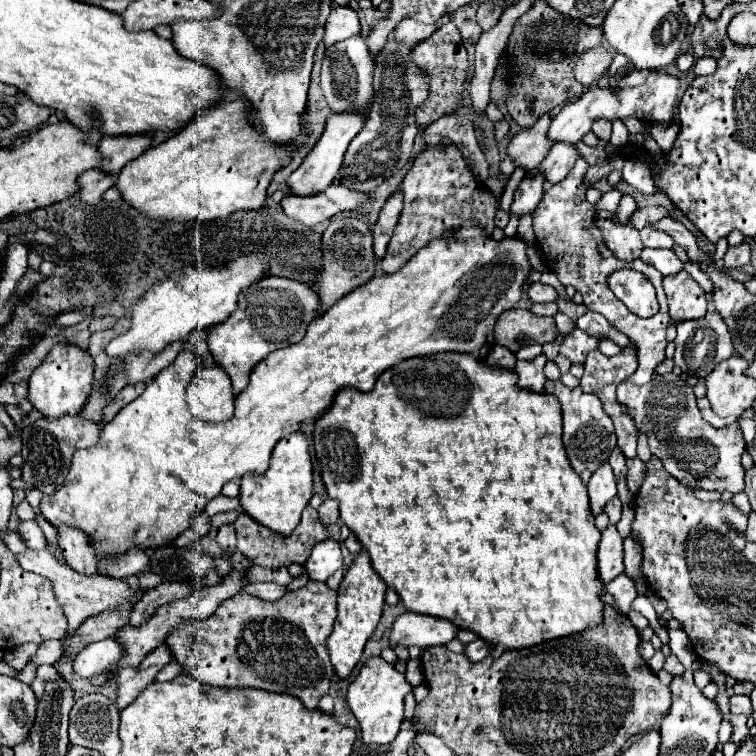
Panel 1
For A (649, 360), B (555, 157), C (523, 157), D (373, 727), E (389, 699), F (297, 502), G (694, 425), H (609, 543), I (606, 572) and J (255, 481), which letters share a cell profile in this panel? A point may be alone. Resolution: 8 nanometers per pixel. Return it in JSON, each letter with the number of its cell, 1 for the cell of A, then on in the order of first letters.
{"A":1,"B":2,"C":3,"D":4,"E":4,"F":5,"G":6,"H":7,"I":7,"J":5}

